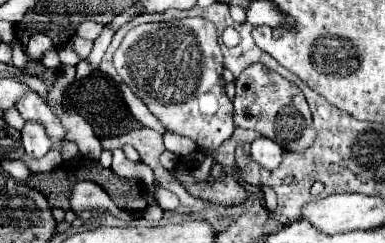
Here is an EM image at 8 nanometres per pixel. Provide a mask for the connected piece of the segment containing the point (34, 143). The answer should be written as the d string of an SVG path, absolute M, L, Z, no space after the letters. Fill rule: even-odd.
M27 122L25 128L21 130L23 134L23 146L25 146L25 152L31 156L31 158L43 158L47 152L49 152L49 138L43 130L43 126L37 126L37 122Z

